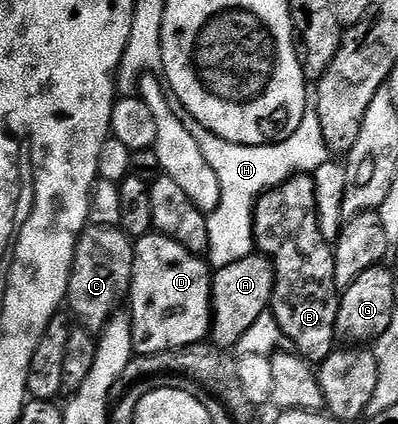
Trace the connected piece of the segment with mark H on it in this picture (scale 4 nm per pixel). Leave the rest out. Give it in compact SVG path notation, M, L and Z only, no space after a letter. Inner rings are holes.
M307 111L294 134L288 139L277 141L275 145L237 145L220 139L192 116L187 116L185 123L204 159L208 159L208 167L216 171L216 179L220 181L220 203L206 219L208 261L215 270L219 270L255 252L254 205L259 197L269 189L284 184L289 177L312 175L325 161L331 160L332 154L324 143L320 119L314 111Z

